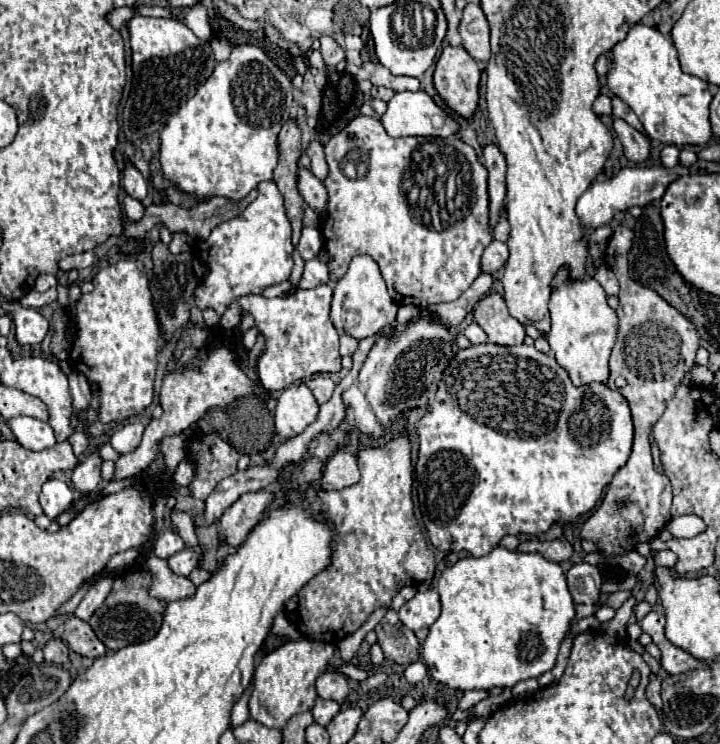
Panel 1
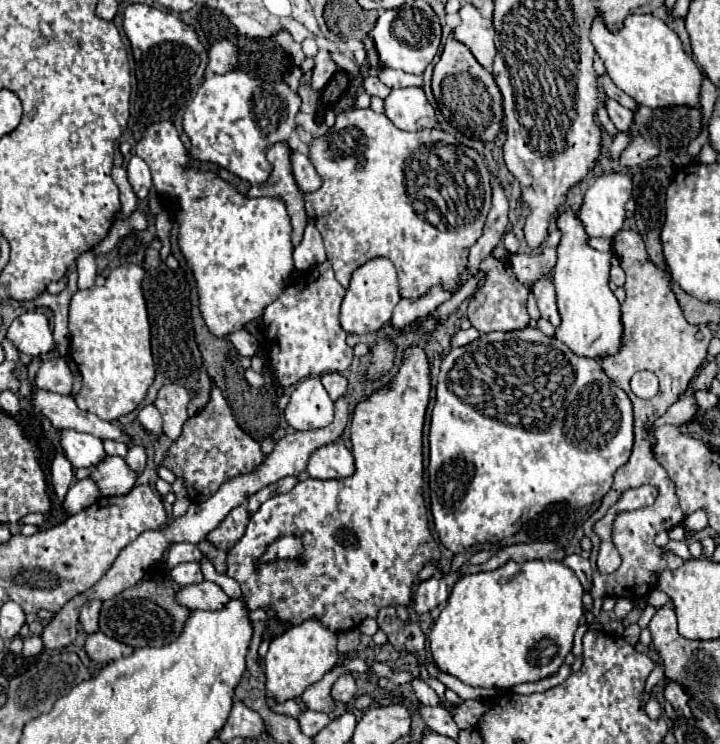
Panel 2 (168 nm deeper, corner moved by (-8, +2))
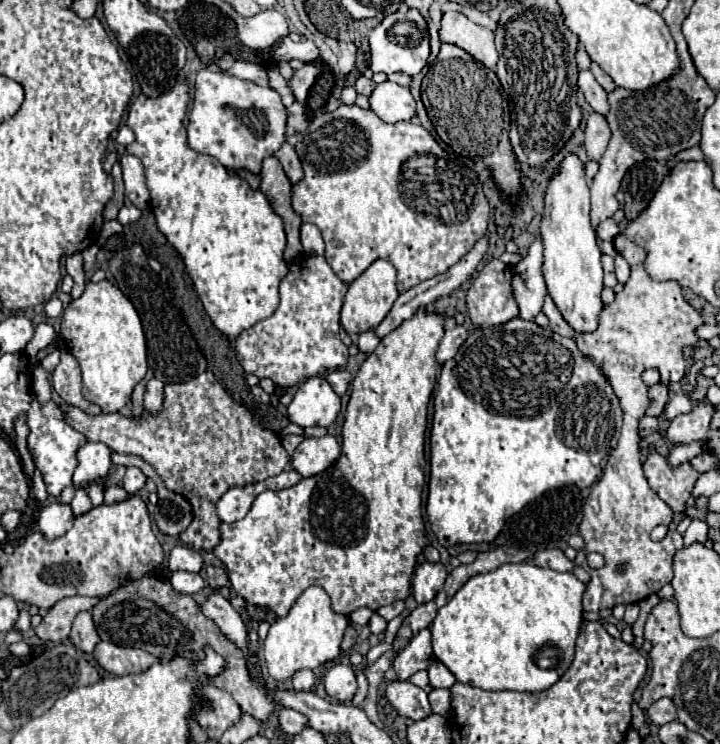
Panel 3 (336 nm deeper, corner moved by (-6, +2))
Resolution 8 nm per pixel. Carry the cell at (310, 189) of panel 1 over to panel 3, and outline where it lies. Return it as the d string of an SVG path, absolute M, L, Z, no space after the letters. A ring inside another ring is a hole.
M284 142L282 148L280 148L274 156L280 160L280 164L282 164L282 168L284 168L288 180L290 180L292 184L298 184L298 182L302 180L302 166L300 166L300 160L298 160L294 148L292 148L288 142Z

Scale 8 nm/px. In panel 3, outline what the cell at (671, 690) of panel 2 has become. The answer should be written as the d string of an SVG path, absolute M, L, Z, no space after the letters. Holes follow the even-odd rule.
M660 698L658 702L654 702L646 710L646 714L648 714L650 724L656 724L656 726L662 726L666 722L676 720L676 708L674 708L674 704L672 704L670 698Z

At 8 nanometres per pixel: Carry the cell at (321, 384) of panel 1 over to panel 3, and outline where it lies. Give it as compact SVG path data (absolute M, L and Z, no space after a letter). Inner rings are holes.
M334 370L334 372L330 372L330 374L326 376L326 380L330 382L330 386L334 388L334 392L336 392L338 396L344 396L344 392L348 390L348 384L350 384L350 380L352 380L352 374L350 374L348 370Z

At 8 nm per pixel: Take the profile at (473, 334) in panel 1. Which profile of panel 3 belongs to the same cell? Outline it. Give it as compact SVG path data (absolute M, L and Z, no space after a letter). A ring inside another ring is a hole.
M450 326L446 328L446 334L438 346L438 352L436 352L436 362L438 364L444 364L448 362L450 358L454 358L454 354L458 352L458 348L464 344L464 340L468 338L468 332L464 330L464 326Z

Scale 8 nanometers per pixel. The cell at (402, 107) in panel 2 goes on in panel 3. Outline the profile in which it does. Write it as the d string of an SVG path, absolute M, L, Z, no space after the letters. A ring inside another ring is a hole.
M390 80L378 84L368 100L370 100L370 110L378 114L382 122L388 122L388 124L394 124L400 120L412 120L416 112L416 102L410 90Z

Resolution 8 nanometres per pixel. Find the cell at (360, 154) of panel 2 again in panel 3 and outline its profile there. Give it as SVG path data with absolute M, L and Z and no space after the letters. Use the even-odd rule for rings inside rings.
M342 104L340 108L336 108L334 112L318 112L314 116L314 120L310 122L308 130L302 132L298 136L298 144L296 144L296 152L300 156L300 162L302 162L302 170L304 170L304 178L292 186L292 208L300 214L302 222L310 222L310 224L316 224L318 230L322 232L322 238L326 242L326 260L328 264L332 266L332 270L336 272L336 276L350 284L352 280L356 280L374 260L378 258L384 258L388 262L394 264L396 272L398 272L398 290L404 292L440 272L446 272L450 266L454 266L470 248L472 244L476 244L478 238L482 238L486 234L486 224L488 224L488 216L490 216L490 208L488 208L488 200L482 192L482 184L478 182L478 176L462 166L456 158L448 156L440 146L438 142L430 136L428 130L424 130L418 122L412 122L412 120L406 120L406 122L396 122L396 124L386 124L382 122L372 110L362 110L358 106L348 106L348 104Z

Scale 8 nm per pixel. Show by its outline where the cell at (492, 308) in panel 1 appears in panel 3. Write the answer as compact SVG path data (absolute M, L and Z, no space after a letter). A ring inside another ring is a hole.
M490 260L482 268L466 296L474 326L498 326L518 316L510 282L512 270L500 260Z

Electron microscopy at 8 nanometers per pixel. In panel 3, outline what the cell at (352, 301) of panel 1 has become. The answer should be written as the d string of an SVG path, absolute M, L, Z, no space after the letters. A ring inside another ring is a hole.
M376 260L350 284L350 288L346 292L346 298L344 298L342 312L340 312L342 328L348 334L354 334L354 336L376 328L384 320L384 316L390 312L396 298L398 298L396 268L388 260Z

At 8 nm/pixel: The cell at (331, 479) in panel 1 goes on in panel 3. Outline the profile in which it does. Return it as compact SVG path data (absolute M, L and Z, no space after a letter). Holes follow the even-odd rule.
M330 434L320 438L304 438L292 458L292 466L302 476L314 476L324 472L332 462L336 462L340 456L340 444Z

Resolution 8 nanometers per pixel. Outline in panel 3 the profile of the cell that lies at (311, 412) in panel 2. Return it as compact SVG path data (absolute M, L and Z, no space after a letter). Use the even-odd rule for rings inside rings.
M308 378L296 392L294 400L288 406L290 422L308 428L308 426L330 426L340 412L340 396L332 386L320 378Z

